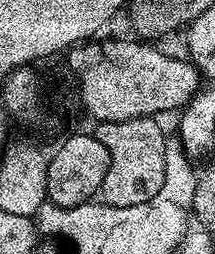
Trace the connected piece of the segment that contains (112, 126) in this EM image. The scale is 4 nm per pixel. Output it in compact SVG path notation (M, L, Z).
M155 117L126 119L116 123L101 123L94 128L95 138L109 149L109 169L101 192L102 202L110 207L136 207L155 201L165 181L165 155L169 151L167 139Z

